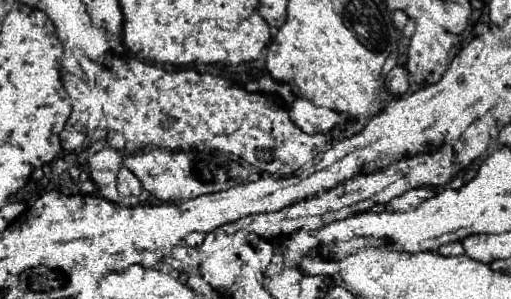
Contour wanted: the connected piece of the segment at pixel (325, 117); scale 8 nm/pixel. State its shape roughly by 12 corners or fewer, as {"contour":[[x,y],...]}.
{"contour":[[298,97],[292,121],[304,133],[326,133],[340,115]]}

